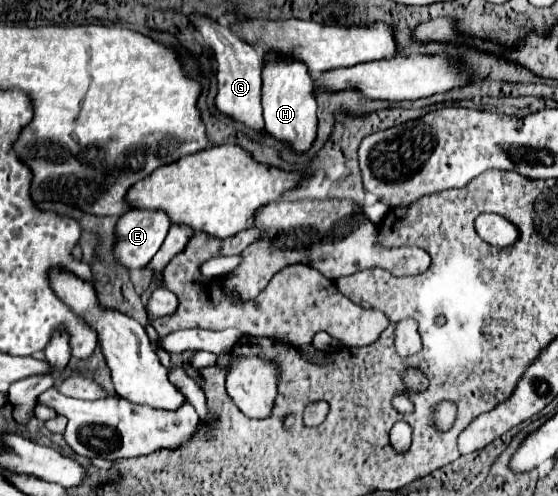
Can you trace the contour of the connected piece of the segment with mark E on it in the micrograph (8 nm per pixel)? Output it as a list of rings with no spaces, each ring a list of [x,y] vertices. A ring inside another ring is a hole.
[[[135,209],[117,223],[115,257],[127,269],[145,267],[159,251],[173,221],[165,211]]]

